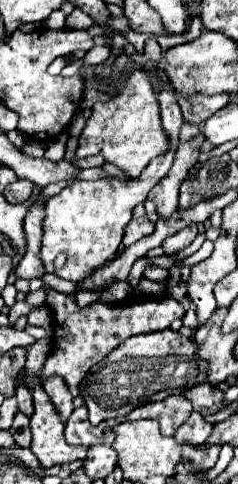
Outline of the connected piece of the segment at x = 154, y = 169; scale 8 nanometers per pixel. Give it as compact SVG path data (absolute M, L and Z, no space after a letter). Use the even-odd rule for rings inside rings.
M158 75L158 85L160 85L160 93L158 93L160 115L162 115L162 125L170 137L170 151L160 159L154 159L146 167L146 171L136 179L120 181L116 177L104 177L98 181L74 181L66 185L58 195L50 197L46 203L46 217L42 227L44 235L42 235L42 251L40 251L46 273L54 273L62 279L80 283L94 269L110 261L116 255L118 245L122 243L124 227L132 219L134 207L146 201L148 191L168 173L178 145L182 113L176 103L176 93L166 75Z

